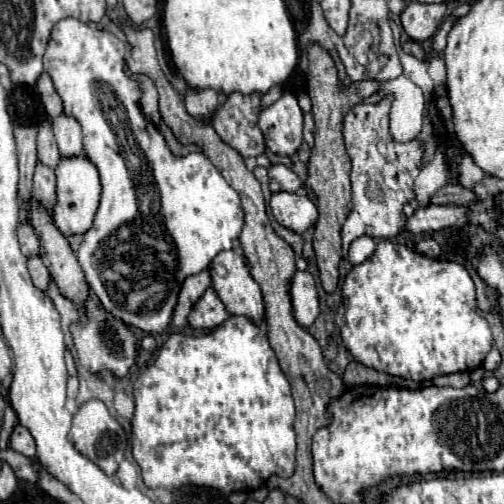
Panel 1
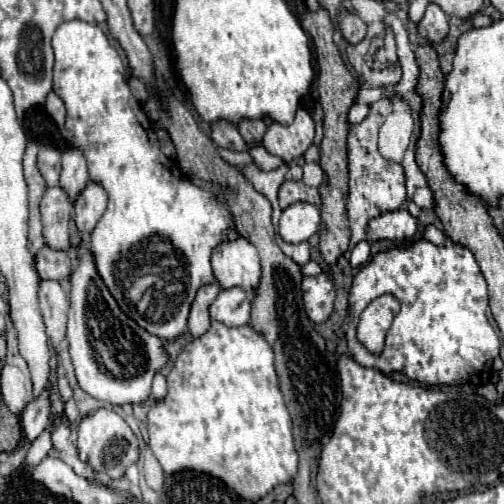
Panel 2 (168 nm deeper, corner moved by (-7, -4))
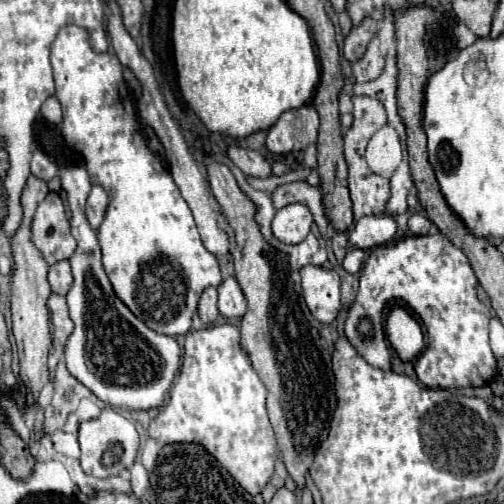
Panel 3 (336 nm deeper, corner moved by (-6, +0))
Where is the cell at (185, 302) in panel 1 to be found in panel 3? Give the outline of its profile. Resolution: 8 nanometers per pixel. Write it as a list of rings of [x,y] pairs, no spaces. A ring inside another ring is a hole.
[[[207,287],[203,293],[201,293],[201,299],[199,299],[199,317],[203,323],[215,323],[217,317],[219,317],[219,311],[217,311],[217,289],[215,287]]]

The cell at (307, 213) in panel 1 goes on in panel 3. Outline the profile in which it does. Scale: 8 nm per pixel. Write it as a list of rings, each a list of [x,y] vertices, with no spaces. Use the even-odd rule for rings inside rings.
[[[291,203],[277,211],[273,219],[273,235],[281,243],[301,243],[313,225],[313,215],[309,207],[301,203]]]

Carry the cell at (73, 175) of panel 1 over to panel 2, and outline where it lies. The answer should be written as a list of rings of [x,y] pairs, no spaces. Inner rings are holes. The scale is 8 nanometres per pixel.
[[[96,183],[86,185],[86,189],[80,193],[78,201],[74,203],[74,209],[76,209],[74,221],[80,229],[80,233],[92,233],[94,225],[106,211],[106,199],[108,199],[106,191],[100,185],[96,185]]]

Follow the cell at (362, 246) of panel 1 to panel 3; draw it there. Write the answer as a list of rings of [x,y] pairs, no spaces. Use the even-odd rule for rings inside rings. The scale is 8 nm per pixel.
[[[353,249],[347,253],[347,257],[343,259],[343,269],[347,273],[359,273],[361,265],[365,261],[365,251],[363,249]]]

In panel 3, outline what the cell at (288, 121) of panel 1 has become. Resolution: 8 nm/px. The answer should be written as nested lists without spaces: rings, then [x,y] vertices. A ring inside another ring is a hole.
[[[311,105],[283,113],[277,123],[269,129],[267,149],[271,153],[289,155],[291,151],[307,149],[317,141],[319,115]]]

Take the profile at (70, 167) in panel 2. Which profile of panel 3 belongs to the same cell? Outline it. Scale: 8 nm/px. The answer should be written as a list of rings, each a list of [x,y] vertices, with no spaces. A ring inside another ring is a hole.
[[[83,165],[61,169],[61,187],[67,193],[71,209],[71,235],[77,241],[75,253],[69,257],[73,269],[73,285],[67,293],[67,305],[75,323],[65,345],[65,361],[69,373],[81,381],[103,403],[121,409],[151,409],[165,403],[167,391],[179,371],[181,349],[173,337],[159,335],[139,321],[127,305],[117,299],[109,277],[101,263],[97,233],[85,217],[85,201],[91,181]]]

